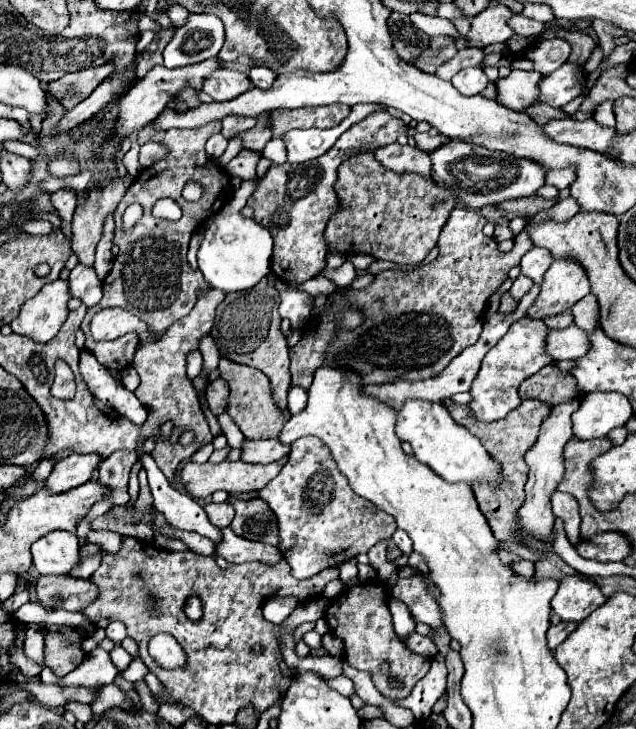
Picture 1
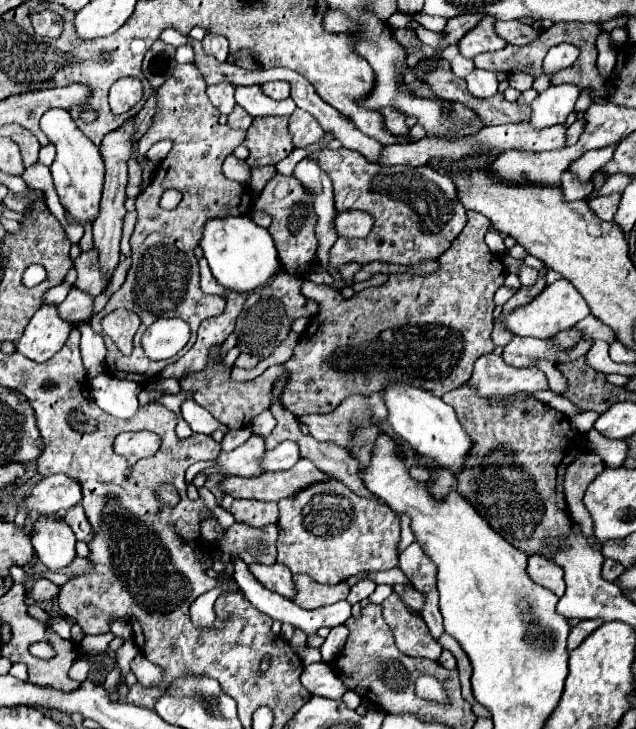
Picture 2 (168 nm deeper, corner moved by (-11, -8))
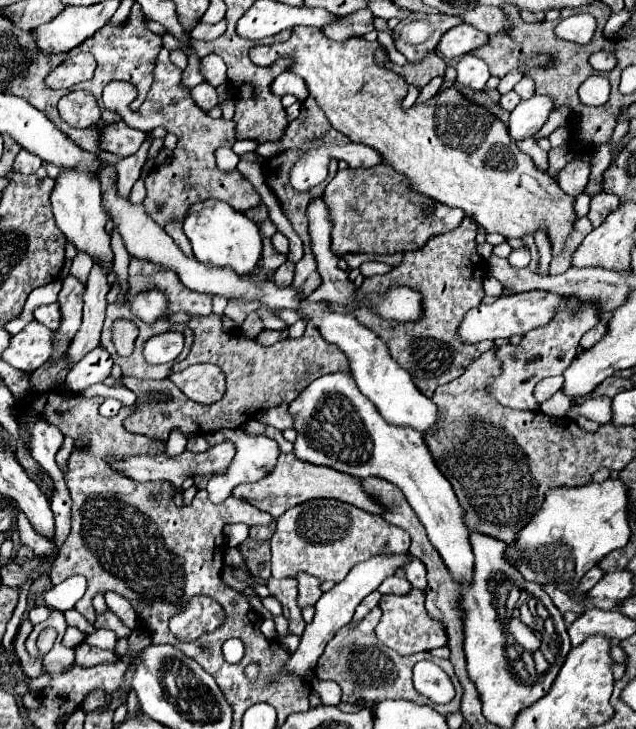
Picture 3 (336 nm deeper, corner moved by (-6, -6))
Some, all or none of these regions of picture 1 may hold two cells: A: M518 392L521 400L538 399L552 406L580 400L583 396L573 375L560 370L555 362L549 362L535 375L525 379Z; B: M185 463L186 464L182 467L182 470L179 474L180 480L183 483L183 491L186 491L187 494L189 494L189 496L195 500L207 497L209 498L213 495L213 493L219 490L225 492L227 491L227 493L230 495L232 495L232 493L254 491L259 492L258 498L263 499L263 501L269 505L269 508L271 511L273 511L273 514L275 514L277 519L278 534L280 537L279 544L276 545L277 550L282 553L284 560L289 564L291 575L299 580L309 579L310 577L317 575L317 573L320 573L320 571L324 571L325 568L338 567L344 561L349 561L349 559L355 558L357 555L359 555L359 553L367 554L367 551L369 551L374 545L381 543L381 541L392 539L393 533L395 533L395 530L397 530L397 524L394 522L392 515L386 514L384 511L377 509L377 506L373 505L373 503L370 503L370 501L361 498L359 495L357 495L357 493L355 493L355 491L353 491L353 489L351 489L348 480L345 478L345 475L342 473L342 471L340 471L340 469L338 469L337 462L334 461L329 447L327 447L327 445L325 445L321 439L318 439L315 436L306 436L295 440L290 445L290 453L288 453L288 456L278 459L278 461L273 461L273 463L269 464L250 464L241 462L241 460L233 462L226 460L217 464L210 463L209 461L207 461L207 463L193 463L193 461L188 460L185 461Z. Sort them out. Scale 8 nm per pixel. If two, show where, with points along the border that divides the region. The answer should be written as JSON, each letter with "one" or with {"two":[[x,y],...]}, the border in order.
{"A":"one","B":{"two":[[288,456],[287,461],[276,475],[257,491]]}}

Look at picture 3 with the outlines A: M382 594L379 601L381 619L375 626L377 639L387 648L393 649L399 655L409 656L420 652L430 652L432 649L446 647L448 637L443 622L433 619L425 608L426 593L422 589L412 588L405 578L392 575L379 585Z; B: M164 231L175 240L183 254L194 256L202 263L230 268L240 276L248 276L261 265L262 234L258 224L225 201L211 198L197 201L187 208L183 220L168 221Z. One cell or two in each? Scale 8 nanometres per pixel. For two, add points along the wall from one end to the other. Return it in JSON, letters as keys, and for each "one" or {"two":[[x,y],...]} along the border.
{"A":{"two":[[412,588],[401,595],[382,594]]},"B":{"two":[[182,220],[182,232],[190,243],[193,255]]}}

